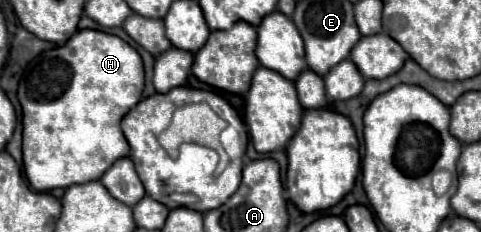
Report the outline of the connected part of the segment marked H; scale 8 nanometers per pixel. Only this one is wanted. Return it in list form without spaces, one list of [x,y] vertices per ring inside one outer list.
[[[78,30],[66,44],[36,56],[24,70],[18,86],[24,126],[24,172],[38,192],[66,188],[98,180],[114,160],[128,156],[130,144],[120,130],[124,114],[138,104],[144,90],[144,66],[140,54],[122,38],[100,30]]]

